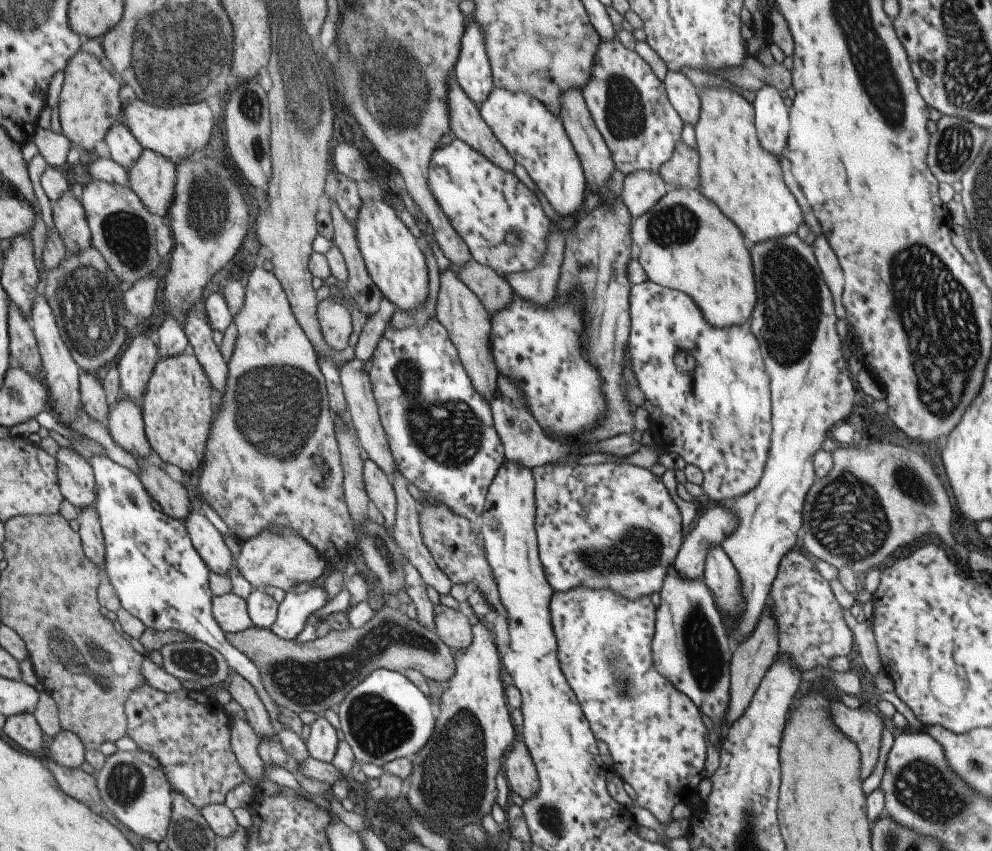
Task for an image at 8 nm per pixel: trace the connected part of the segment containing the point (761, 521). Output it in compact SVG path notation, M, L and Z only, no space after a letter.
M794 233L781 239L755 244L749 252L757 300L747 328L757 340L769 380L771 433L761 477L752 490L733 498L731 508L728 510L736 525L720 543L720 548L729 558L737 574L742 599L742 609L736 617L725 615L722 618L722 626L732 645L745 641L751 635L766 608L768 593L775 579L779 560L793 547L795 534L802 526L801 510L804 497L816 480L812 468L813 456L836 422L849 415L854 397L849 372L839 352L841 340L835 332L833 312L838 308L833 304L829 290L821 279L812 248L798 240Z

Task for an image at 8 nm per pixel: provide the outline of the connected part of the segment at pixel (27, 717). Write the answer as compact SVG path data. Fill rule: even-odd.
M31 713L6 717L1 732L11 742L15 742L17 746L21 746L27 752L33 752L35 754L35 752L40 751L41 743L43 742L42 731L39 729Z

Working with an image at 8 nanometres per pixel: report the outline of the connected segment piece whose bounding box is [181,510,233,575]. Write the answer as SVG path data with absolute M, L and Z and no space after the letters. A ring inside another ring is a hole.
M189 510L181 520L193 549L204 561L208 571L227 575L232 567L233 558L225 546L221 534L201 512Z

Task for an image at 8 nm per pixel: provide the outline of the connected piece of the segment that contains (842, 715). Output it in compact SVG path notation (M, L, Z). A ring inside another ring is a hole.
M842 703L829 706L829 716L834 726L857 746L860 757L859 779L864 781L875 768L881 731L884 728L882 718L875 712L846 708Z

